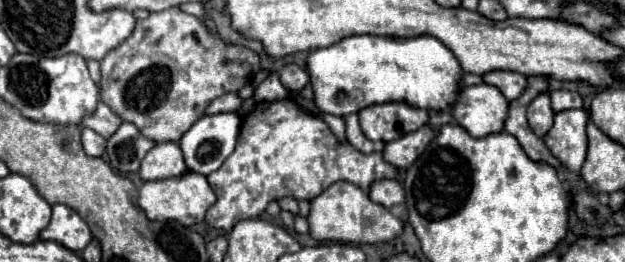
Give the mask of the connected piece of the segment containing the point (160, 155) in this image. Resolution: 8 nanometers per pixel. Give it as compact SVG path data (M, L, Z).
M160 142L156 144L140 164L142 180L160 180L174 178L186 172L184 156L178 142Z

